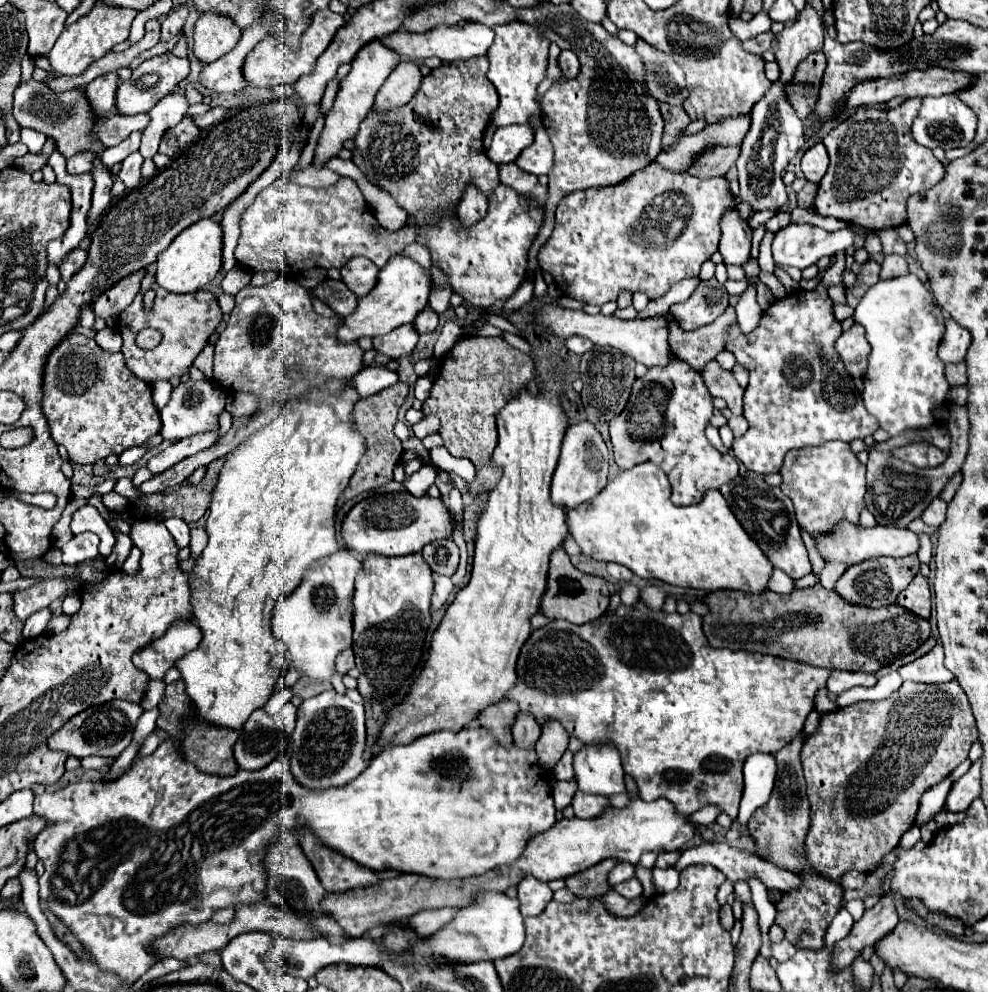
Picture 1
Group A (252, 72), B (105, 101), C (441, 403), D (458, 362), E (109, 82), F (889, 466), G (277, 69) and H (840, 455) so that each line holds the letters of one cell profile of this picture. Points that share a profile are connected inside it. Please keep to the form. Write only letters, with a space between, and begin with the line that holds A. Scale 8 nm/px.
A G
B E
C D
F
H

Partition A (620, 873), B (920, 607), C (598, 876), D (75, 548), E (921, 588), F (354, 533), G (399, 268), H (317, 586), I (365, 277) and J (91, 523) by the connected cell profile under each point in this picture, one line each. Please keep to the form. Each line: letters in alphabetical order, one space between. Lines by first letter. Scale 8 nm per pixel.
A
B E
C
D
F
G
H
I
J

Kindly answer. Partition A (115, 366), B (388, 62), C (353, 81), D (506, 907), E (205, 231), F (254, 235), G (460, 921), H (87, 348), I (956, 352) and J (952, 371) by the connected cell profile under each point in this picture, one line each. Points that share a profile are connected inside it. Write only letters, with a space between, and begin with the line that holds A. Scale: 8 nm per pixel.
A H
B C
D G
E
F
I
J

